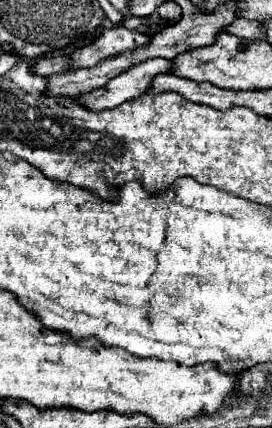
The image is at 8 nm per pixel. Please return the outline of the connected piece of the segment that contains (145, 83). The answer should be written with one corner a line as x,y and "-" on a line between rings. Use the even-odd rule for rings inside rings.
166,58
144,60
140,64
130,66
116,78
112,78
108,86
84,94
84,102
88,102
92,110
106,110
112,106
120,106
120,102
126,102
128,98
138,98
140,94
148,92
152,80
158,74
172,74
172,68
174,68
174,60
166,60

